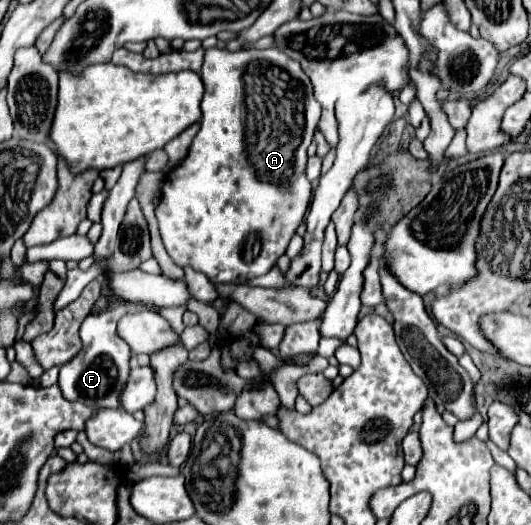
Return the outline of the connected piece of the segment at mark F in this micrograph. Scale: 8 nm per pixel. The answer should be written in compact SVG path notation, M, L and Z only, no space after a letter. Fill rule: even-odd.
M125 304L125 306L115 306L115 308L99 312L99 314L89 314L83 320L81 330L79 330L83 348L75 358L71 358L67 364L63 364L61 372L59 372L59 386L67 400L83 402L89 408L119 408L121 394L127 386L129 372L131 372L131 364L129 364L131 350L117 336L115 324L125 312L135 312L135 310L147 310L147 308Z

